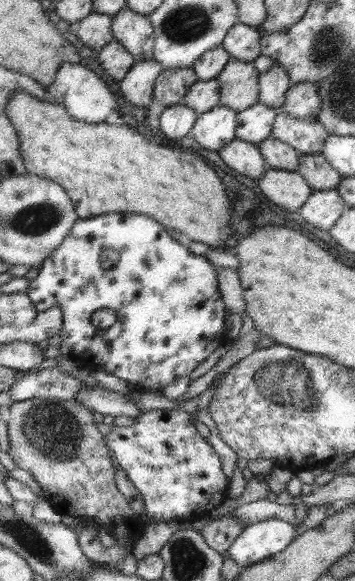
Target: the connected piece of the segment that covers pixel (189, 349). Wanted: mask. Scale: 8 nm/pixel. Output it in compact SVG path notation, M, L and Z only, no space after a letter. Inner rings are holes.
M120 212L100 214L100 216L76 220L64 241L52 251L49 258L46 258L40 264L36 278L28 281L28 286L24 292L34 305L34 310L43 311L52 305L60 307L62 313L58 334L60 336L60 356L72 359L72 362L75 362L79 368L87 370L102 369L108 374L116 376L116 378L124 379L124 382L129 385L138 386L140 384L140 386L144 386L149 391L159 392L171 382L190 374L216 348L229 343L225 336L226 310L223 308L222 300L220 300L221 295L217 285L216 268L206 259L206 257L194 255L188 251L188 248L180 246L177 240L173 240L171 236L168 236L166 230L158 222L154 222L152 218L146 218L142 214ZM100 308L110 308L110 310L115 310L116 313L116 322L106 330L94 328L90 324L90 315L92 312L100 310Z

